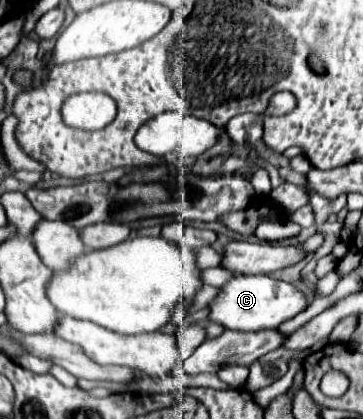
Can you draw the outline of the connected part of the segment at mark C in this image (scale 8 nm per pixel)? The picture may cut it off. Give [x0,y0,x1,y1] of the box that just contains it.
[208,275,308,331]

